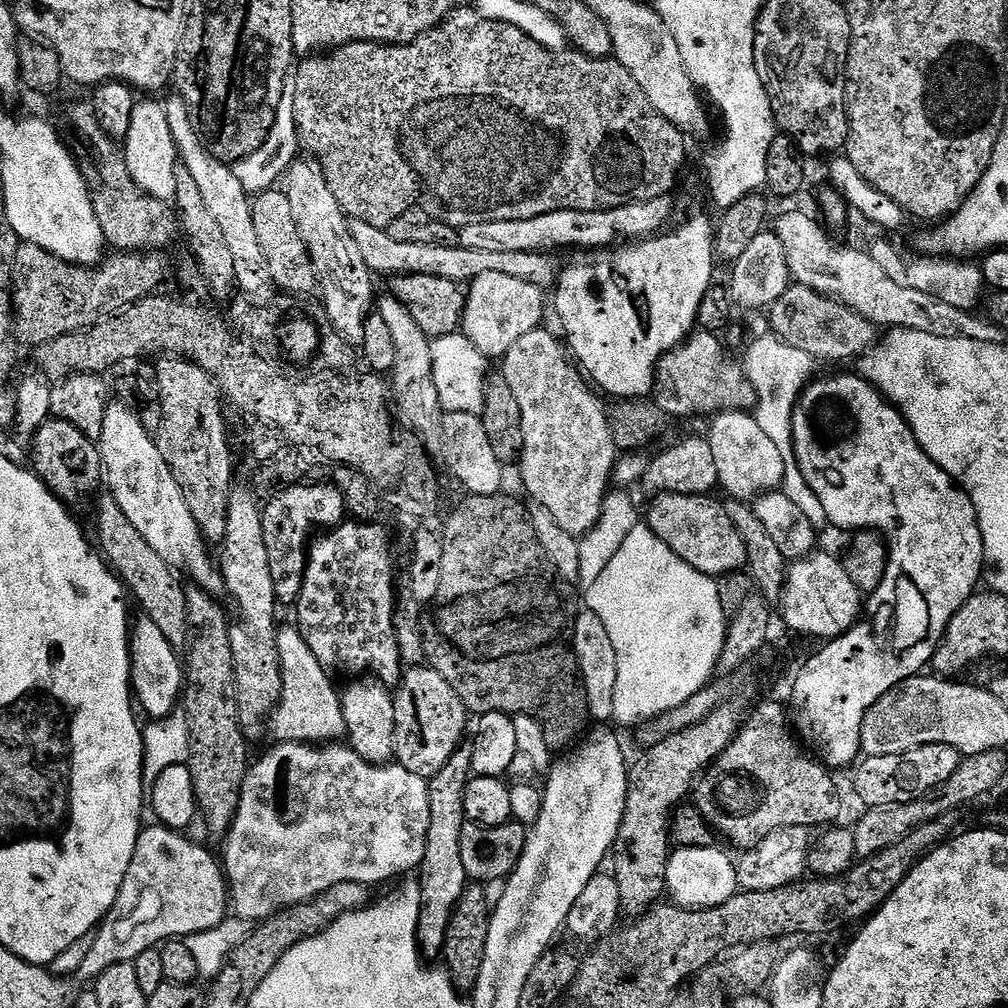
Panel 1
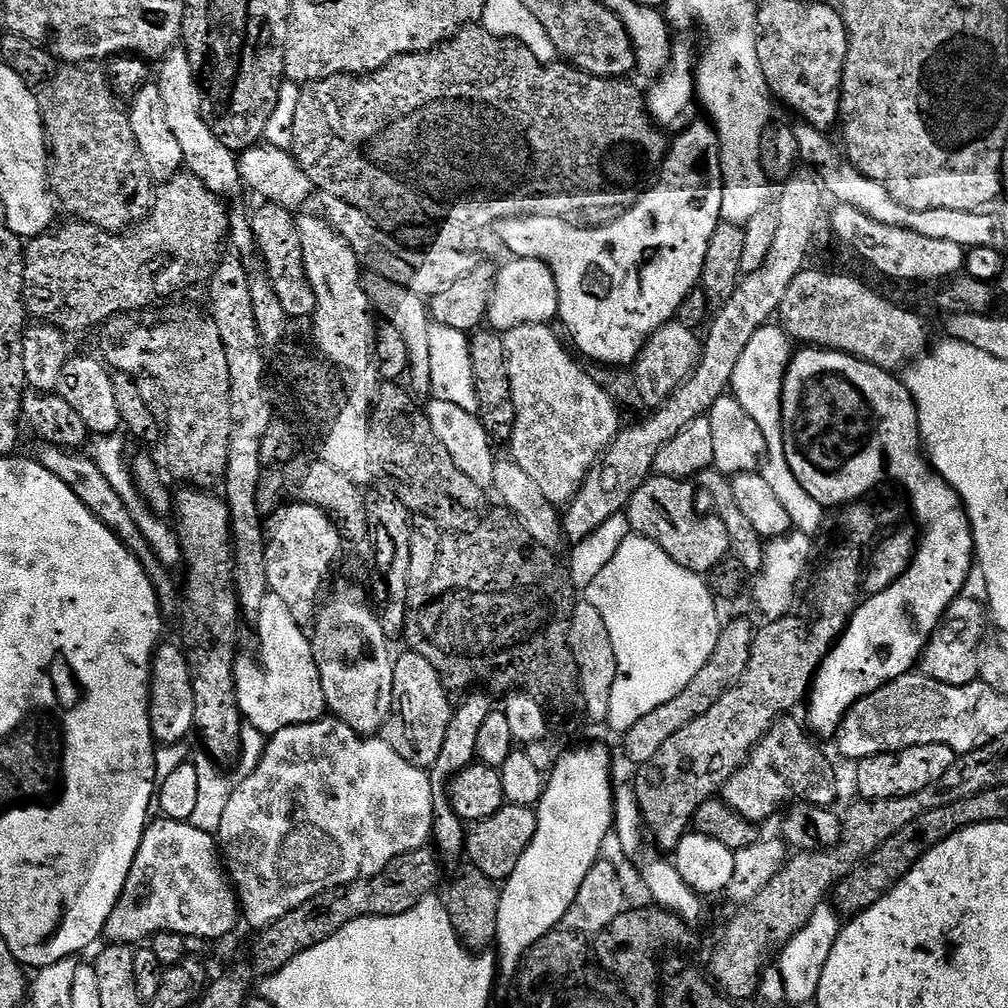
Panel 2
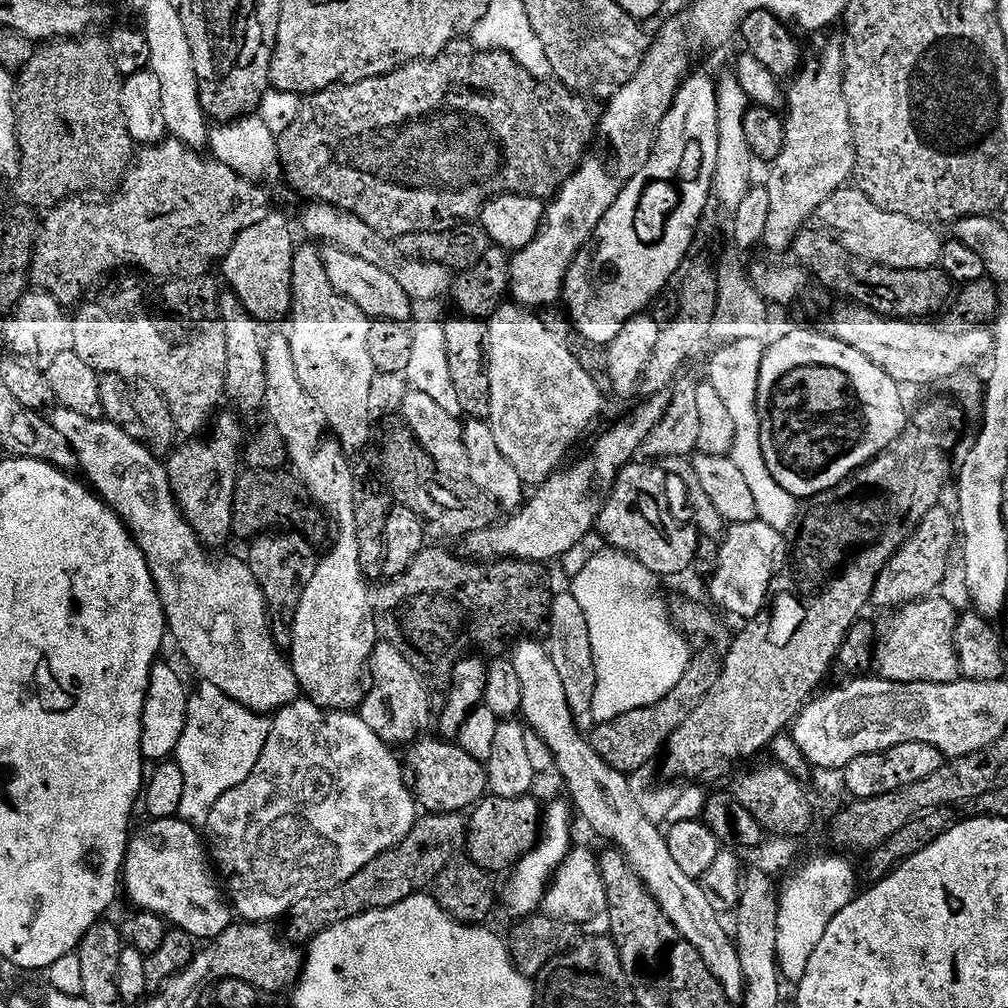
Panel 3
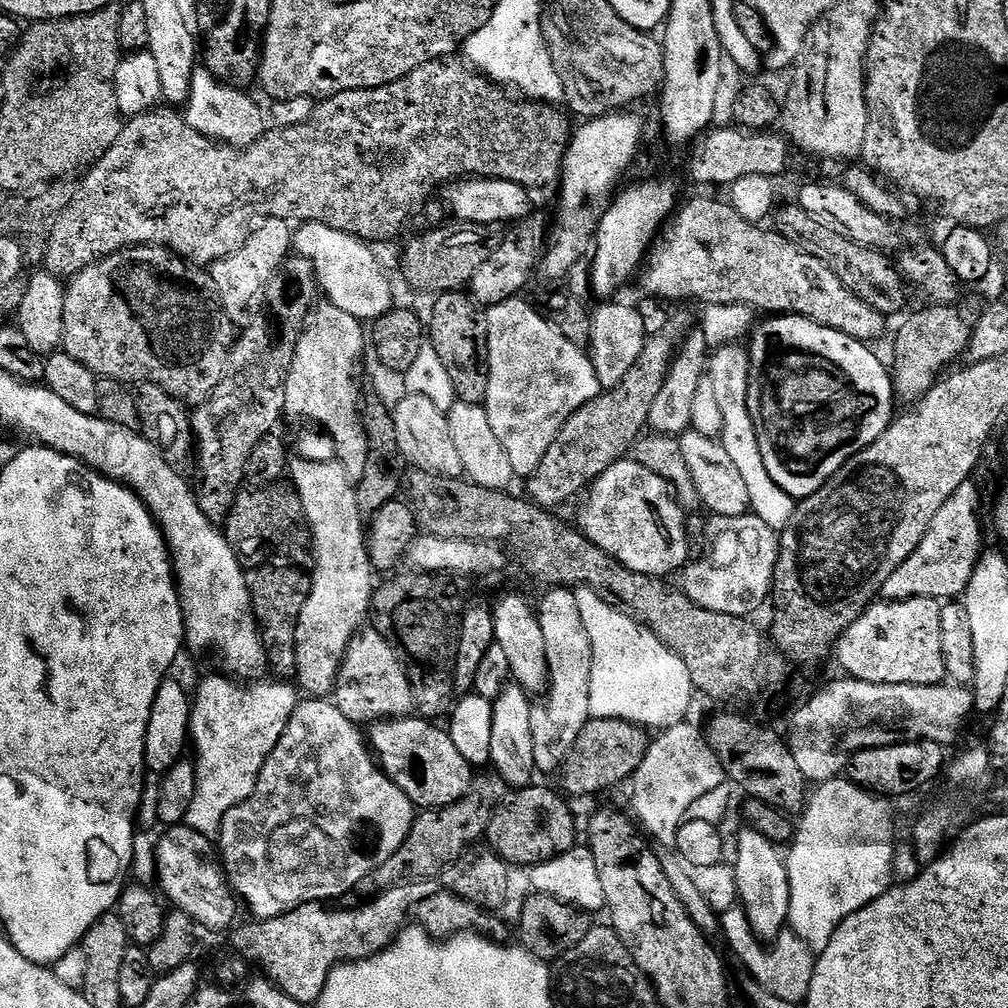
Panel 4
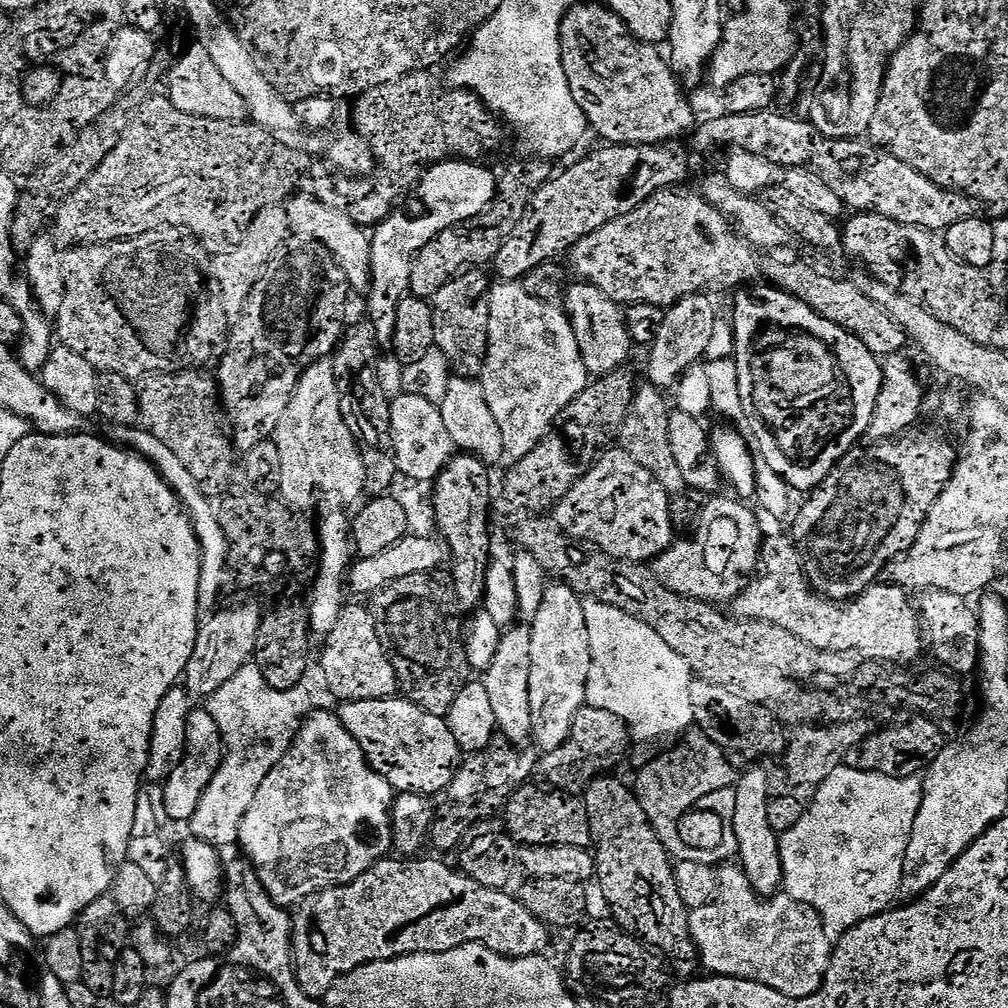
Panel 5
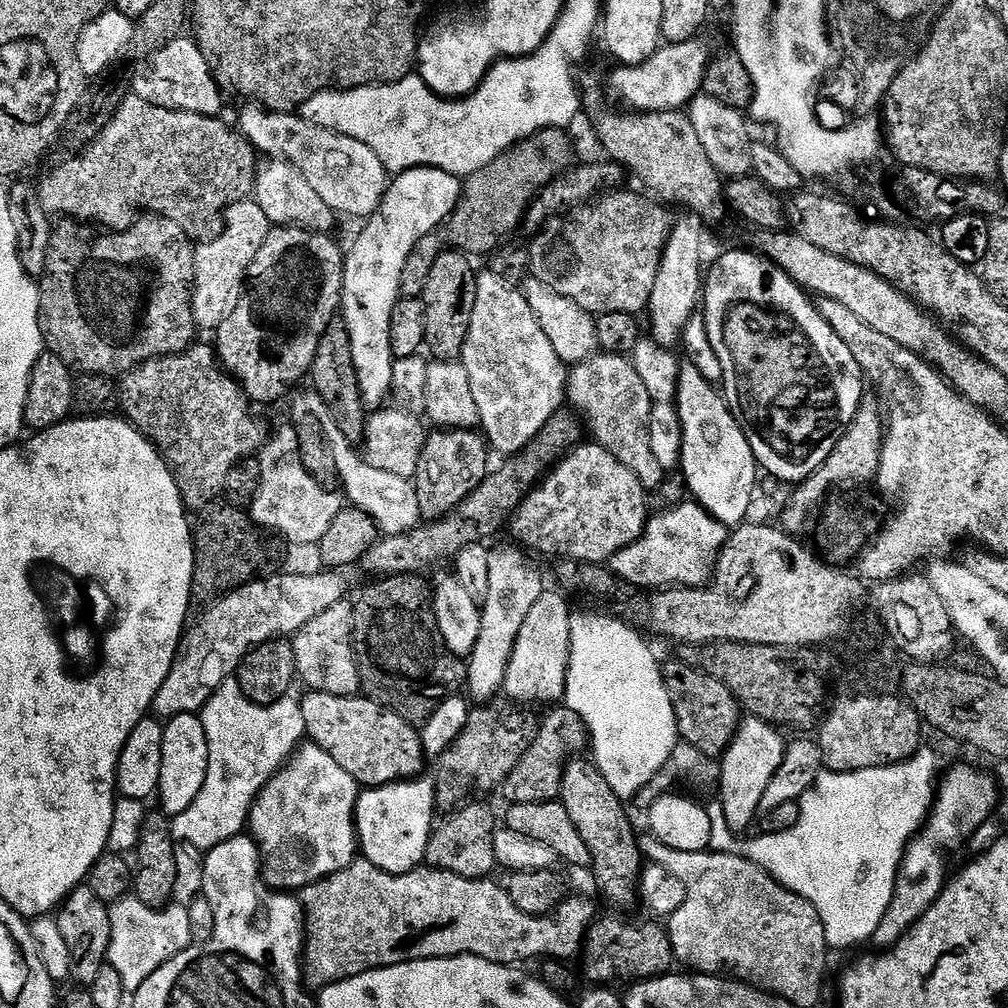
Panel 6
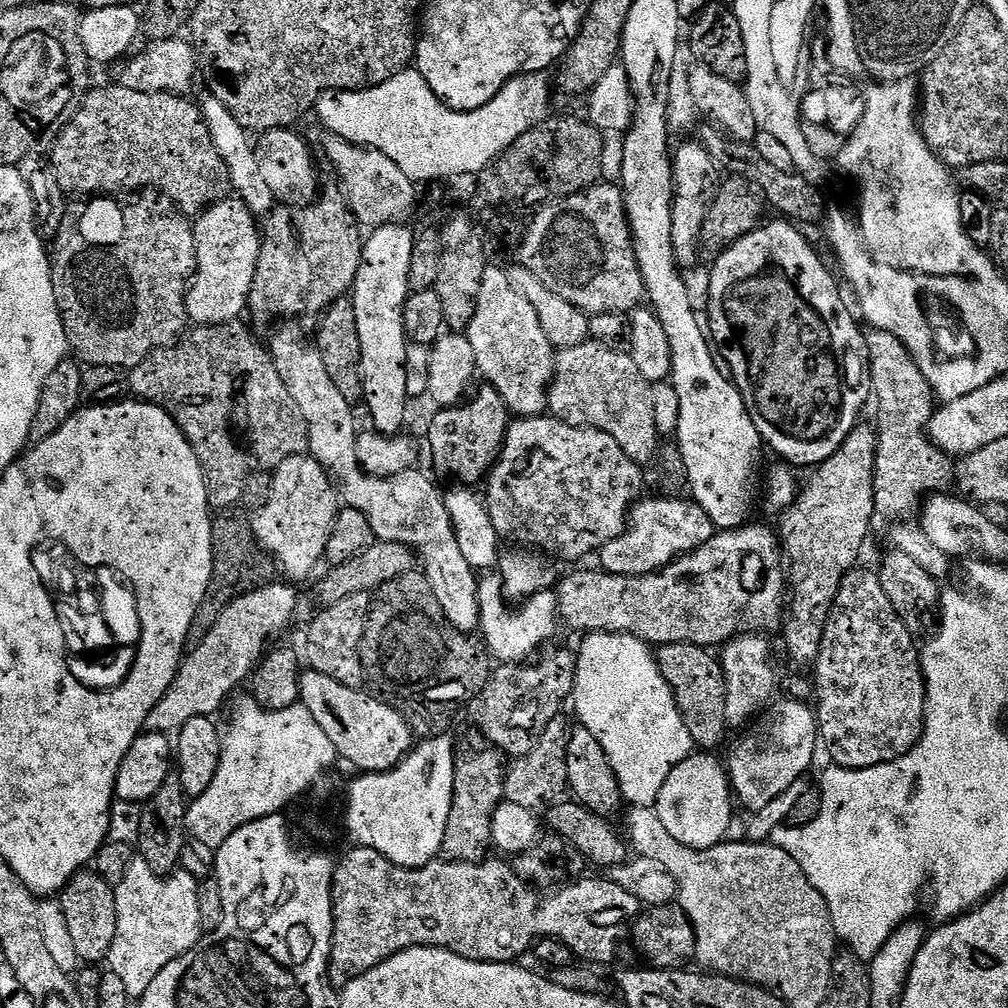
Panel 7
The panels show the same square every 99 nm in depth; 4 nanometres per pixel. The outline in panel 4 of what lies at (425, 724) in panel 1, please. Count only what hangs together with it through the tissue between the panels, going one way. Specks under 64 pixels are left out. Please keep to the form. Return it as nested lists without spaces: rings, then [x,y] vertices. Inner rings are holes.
[[[361,629],[351,640],[347,654],[341,660],[340,674],[334,689],[336,708],[351,724],[357,726],[370,726],[383,718],[408,718],[413,715],[412,678],[410,680],[402,668],[395,645],[379,629],[373,629]]]

